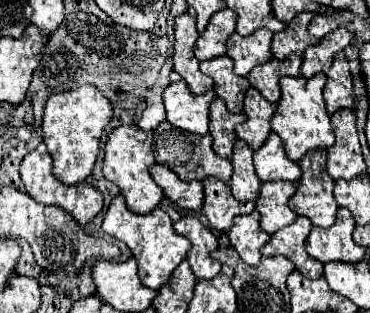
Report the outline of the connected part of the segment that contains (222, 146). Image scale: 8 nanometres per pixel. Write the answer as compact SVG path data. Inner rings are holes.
M219 97L211 103L209 109L211 109L211 113L209 113L209 117L211 117L209 119L209 135L213 137L213 151L217 155L229 159L231 149L233 149L233 141L237 139L235 127L245 121L245 115L243 113L239 113L239 115L231 113L225 107L223 99L219 99Z

